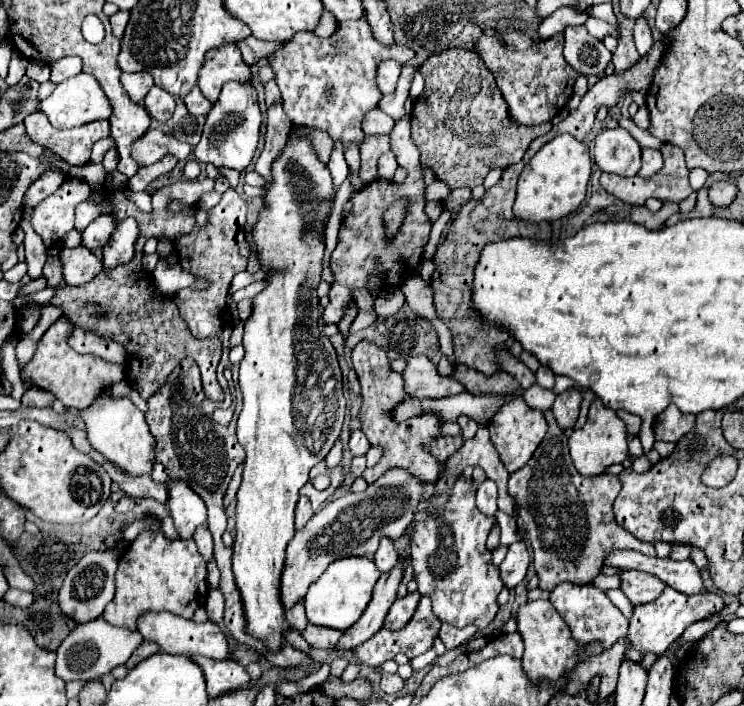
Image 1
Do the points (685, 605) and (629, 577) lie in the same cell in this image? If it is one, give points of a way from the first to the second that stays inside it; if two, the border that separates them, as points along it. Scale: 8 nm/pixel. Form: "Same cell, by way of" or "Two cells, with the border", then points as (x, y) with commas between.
Two cells, with the border (635, 607), (641, 606), (642, 604), (648, 604), (648, 602), (654, 602), (654, 600), (657, 600), (662, 595), (662, 592), (667, 587)

